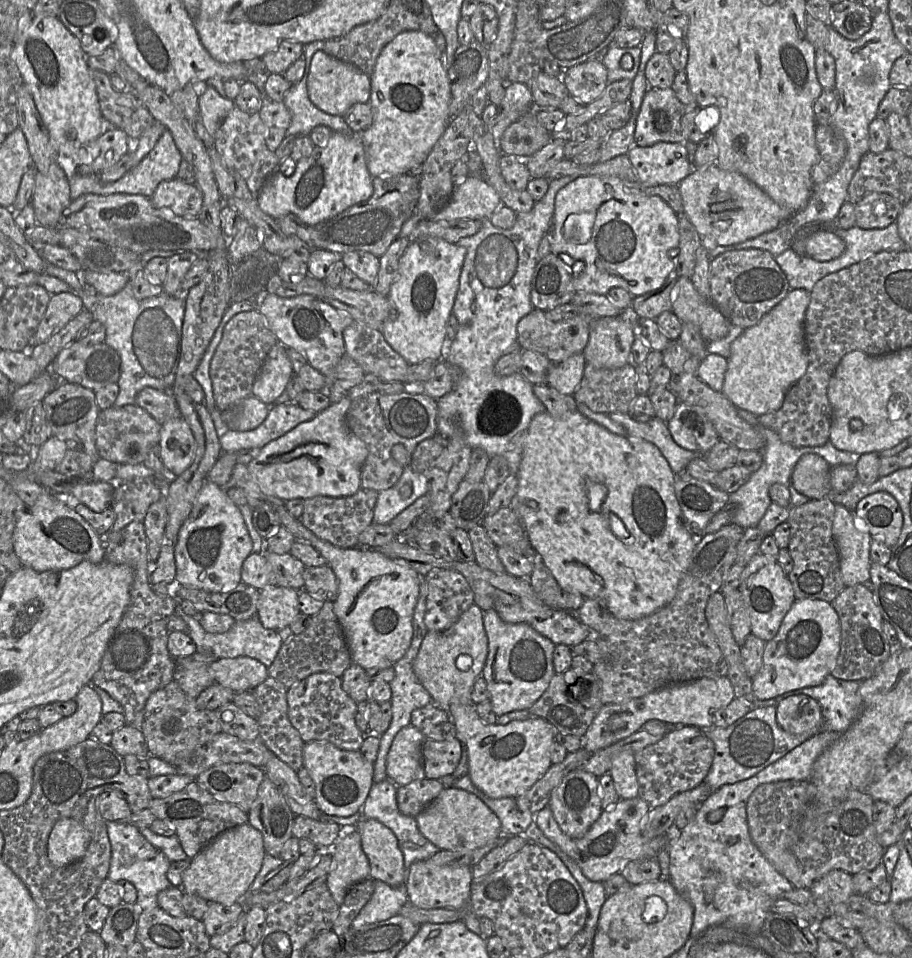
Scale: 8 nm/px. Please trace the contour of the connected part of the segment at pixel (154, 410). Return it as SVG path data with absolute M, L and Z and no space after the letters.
M146 387L137 394L135 405L143 408L160 424L182 416L174 396L169 391Z

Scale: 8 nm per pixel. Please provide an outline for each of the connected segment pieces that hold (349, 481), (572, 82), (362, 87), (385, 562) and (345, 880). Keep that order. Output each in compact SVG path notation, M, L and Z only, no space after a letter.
M346 395L338 403L331 403L327 409L317 413L310 421L300 423L256 451L247 467L262 492L287 501L316 496L346 497L360 490L362 466L369 449L347 425L346 415L351 404L351 398Z
M594 59L565 70L561 78L569 95L588 105L604 92L607 69L601 60Z
M316 51L312 57L307 78L310 101L331 115L343 116L356 103L368 103L371 95L370 77L357 66L339 60L325 51Z
M283 504L274 505L272 510L276 513L279 517L281 522L281 526L285 527L295 539L299 539L304 541L305 543L314 547L327 561L328 565L333 569L335 575L338 579L338 597L334 602L334 611L337 616L337 619L342 627L344 632L347 646L350 651L352 662L358 664L365 670L370 670L373 668L376 669L384 669L393 666L394 664L404 657L407 650L409 649L412 641L413 636L413 618L414 618L414 611L418 602L419 594L420 594L420 582L421 577L425 577L426 575L420 575L406 560L404 559L392 559L387 557L381 552L374 551L374 550L361 550L360 547L353 547L353 548L339 548L337 546L332 545L331 543L319 539L314 533L308 530L300 521L293 517L286 509Z
M357 830L337 840L331 848L333 867L326 883L334 900L340 906L349 889L370 877L369 860L361 846Z

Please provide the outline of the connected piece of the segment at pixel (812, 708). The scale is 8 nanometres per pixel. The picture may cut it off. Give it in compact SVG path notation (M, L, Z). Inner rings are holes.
M804 694L791 695L776 706L779 726L790 734L814 736L823 731L824 718L820 704Z

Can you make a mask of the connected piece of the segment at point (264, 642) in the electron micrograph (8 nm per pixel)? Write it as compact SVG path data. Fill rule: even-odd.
M178 599L176 600L176 613L187 624L187 633L196 645L196 652L205 656L214 657L214 660L245 656L258 660L264 664L266 668L271 666L282 645L282 641L277 631L263 627L257 613L248 620L236 621L228 631L222 634L214 634L208 633L203 629L199 623L198 617L192 617L184 613L180 609L180 601L178 601Z

